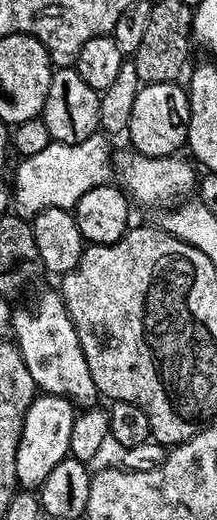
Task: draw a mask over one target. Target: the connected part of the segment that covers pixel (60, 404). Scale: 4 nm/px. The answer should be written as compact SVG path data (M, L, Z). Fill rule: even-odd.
M39 394L24 417L20 449L16 449L16 477L19 488L40 489L48 481L48 473L70 455L72 421L76 408L70 400L59 395Z

